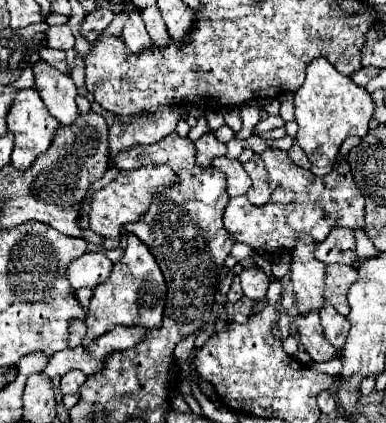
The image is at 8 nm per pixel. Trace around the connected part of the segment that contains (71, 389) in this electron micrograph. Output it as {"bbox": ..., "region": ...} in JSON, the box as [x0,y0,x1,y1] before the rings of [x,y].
{"bbox":[60,369,86,393],"region":[[[72,369],[66,375],[62,375],[60,391],[62,393],[76,393],[84,381],[86,381],[86,375],[82,375],[82,371],[78,371],[78,369]]]}

